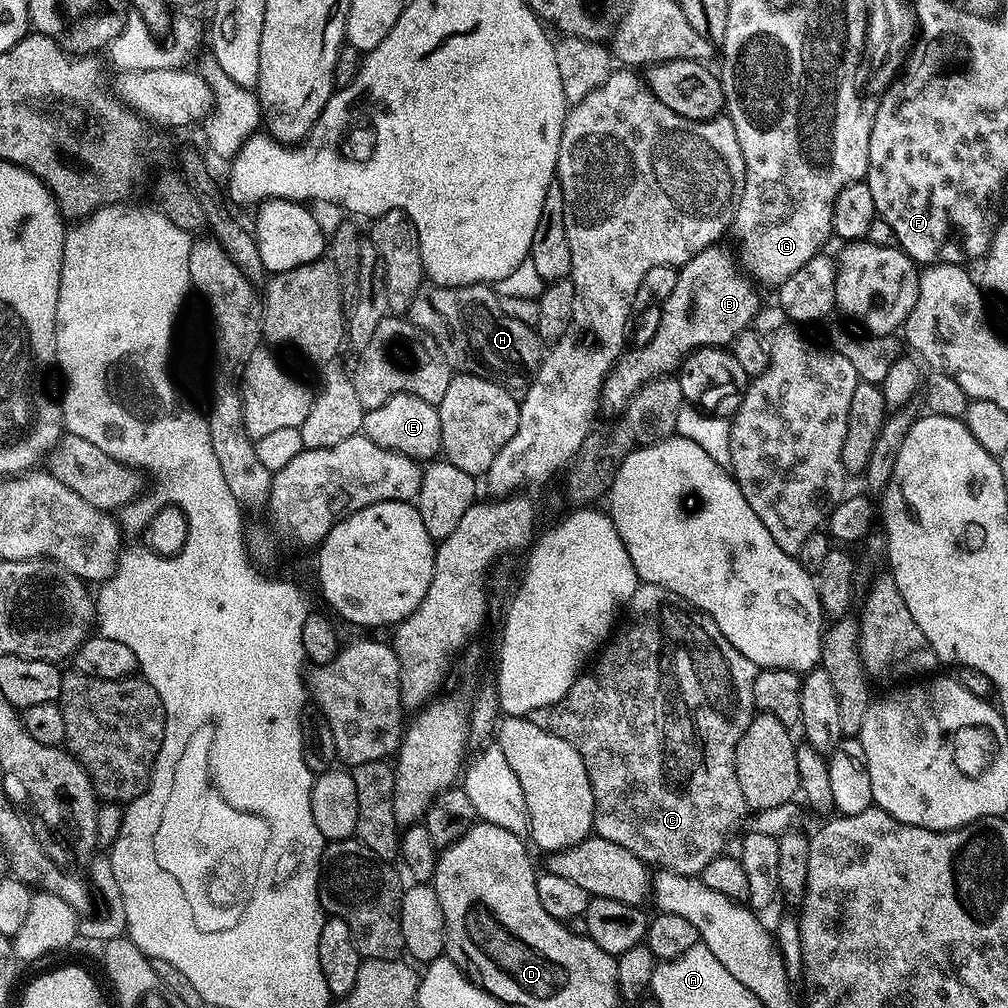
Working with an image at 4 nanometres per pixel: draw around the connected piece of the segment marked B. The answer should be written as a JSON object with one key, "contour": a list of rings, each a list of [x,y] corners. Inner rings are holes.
{"contour":[[[721,246],[704,248],[694,258],[690,258],[678,271],[678,282],[662,305],[664,313],[656,324],[656,333],[649,338],[648,344],[641,348],[625,351],[616,362],[616,367],[608,373],[602,393],[602,404],[606,409],[627,408],[628,401],[642,385],[649,380],[655,380],[665,374],[672,374],[684,363],[684,359],[697,348],[715,348],[717,346],[728,346],[735,341],[737,336],[749,331],[753,327],[752,319],[760,312],[760,296],[756,293],[757,285],[736,265],[736,260]]]}

